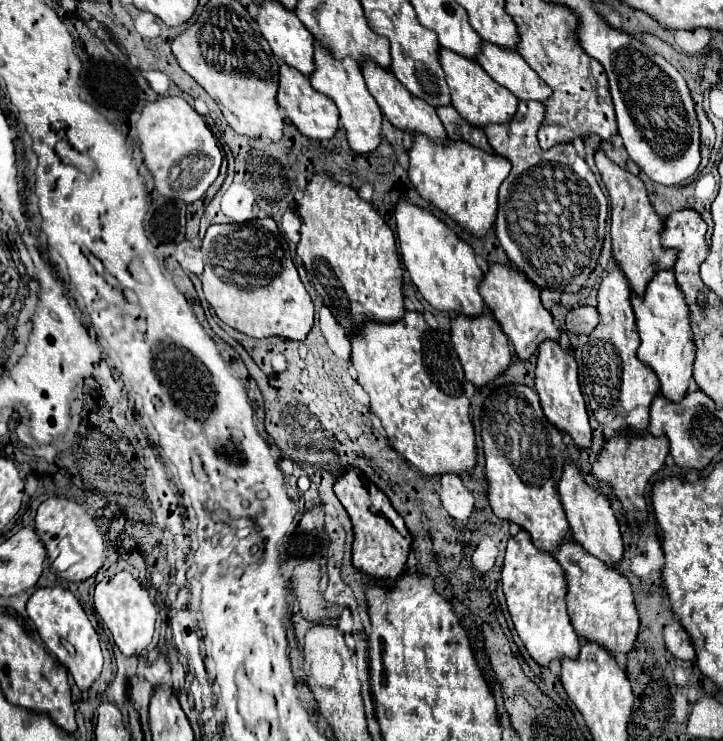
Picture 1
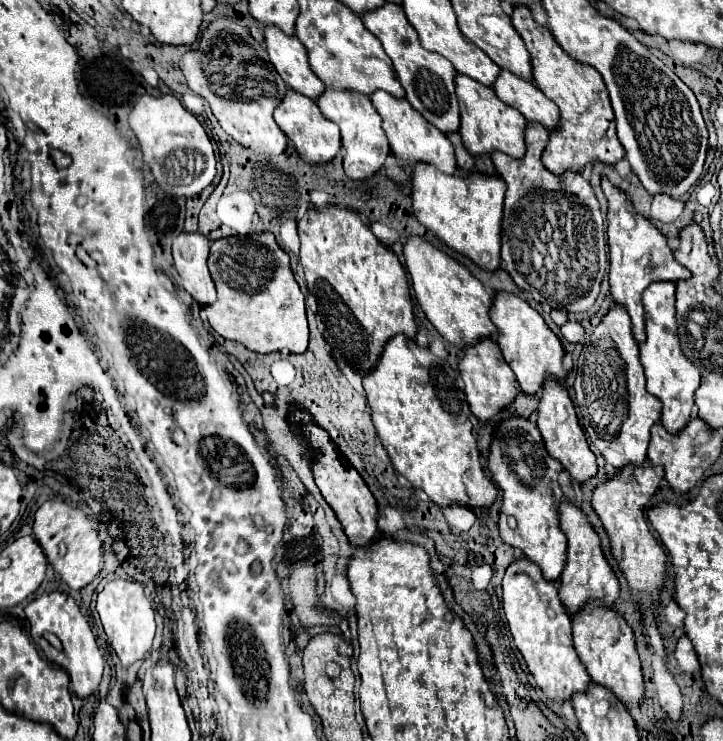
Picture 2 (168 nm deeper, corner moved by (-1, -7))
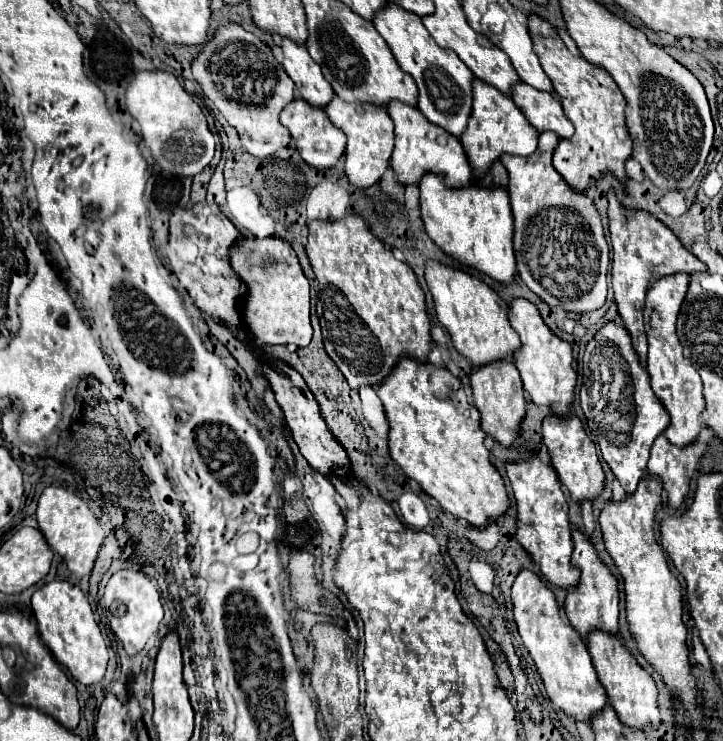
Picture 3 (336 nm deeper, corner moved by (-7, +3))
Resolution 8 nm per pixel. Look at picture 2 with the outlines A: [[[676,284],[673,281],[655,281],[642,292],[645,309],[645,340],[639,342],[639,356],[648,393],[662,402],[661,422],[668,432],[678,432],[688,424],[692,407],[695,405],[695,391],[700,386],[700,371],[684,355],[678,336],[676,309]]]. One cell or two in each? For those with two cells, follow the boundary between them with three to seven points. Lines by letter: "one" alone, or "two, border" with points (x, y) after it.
A: one

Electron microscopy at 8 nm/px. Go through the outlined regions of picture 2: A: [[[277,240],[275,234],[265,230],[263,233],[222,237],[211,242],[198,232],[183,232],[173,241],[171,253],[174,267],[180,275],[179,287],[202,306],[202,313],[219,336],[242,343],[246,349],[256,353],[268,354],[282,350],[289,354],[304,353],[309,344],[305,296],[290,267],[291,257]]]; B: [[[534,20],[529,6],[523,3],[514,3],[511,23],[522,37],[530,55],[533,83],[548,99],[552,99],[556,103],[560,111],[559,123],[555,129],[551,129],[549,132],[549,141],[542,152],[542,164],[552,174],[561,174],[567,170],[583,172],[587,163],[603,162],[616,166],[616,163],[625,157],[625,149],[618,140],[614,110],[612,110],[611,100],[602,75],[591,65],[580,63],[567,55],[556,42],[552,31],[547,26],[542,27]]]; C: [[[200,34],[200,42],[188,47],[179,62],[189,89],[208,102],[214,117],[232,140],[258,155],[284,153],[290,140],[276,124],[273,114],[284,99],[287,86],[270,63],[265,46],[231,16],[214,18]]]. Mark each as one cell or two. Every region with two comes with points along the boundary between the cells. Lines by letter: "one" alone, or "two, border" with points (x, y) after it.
A: two, border (211, 242), (209, 244), (206, 265), (214, 283), (216, 297), (212, 302), (202, 307)
B: one
C: one

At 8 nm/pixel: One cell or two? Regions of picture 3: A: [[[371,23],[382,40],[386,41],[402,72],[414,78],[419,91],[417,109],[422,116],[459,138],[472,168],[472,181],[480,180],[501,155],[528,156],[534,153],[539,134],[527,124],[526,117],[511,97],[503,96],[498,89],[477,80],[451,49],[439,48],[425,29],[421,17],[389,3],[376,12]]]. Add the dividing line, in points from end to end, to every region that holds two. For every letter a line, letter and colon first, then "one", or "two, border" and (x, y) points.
A: two, border (475, 78), (472, 82), (471, 113), (463, 133), (458, 137)

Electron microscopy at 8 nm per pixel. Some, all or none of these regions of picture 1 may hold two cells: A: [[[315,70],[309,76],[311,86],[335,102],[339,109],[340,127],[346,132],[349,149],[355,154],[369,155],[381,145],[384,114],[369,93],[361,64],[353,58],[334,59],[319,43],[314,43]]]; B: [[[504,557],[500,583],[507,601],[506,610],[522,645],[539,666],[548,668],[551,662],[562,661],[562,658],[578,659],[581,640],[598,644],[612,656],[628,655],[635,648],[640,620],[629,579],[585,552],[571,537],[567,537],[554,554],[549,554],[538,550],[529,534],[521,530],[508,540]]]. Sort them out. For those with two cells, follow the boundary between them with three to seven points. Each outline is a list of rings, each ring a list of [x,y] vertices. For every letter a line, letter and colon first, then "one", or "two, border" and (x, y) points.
A: one
B: two, border (552, 554), (564, 572), (567, 585), (566, 613), (572, 628), (581, 639)

